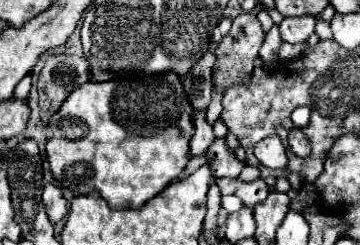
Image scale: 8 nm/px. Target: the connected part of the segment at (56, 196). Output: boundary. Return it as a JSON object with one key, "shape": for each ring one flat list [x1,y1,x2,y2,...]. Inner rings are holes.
{"shape":[[47,184,43,188,43,204,45,204,45,212,47,212,47,216,49,216,49,220,53,224,63,220,67,216,67,212,69,212,61,190,57,186,53,186,53,184]]}

